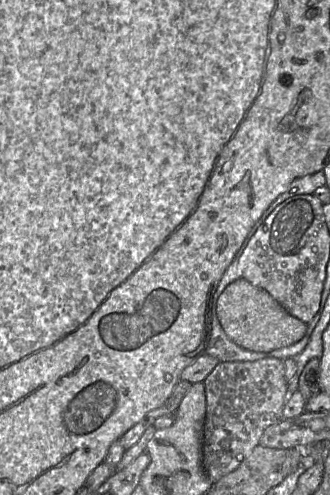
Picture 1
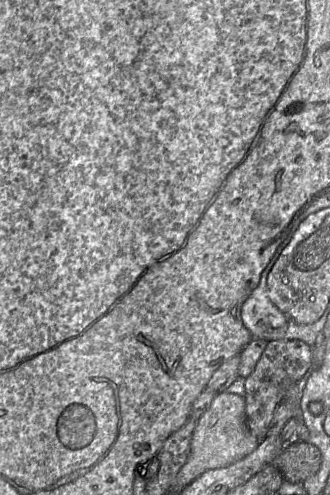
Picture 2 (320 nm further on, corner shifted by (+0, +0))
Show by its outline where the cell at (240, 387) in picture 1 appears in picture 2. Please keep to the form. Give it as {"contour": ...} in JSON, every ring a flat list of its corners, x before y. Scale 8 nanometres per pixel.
{"contour":[[271,340,268,341,265,350,255,365,253,372,245,379,245,411,247,426,250,432,262,440,267,436,270,423,276,408,281,404,287,390,302,383,304,377,312,369,312,347,301,340]]}

